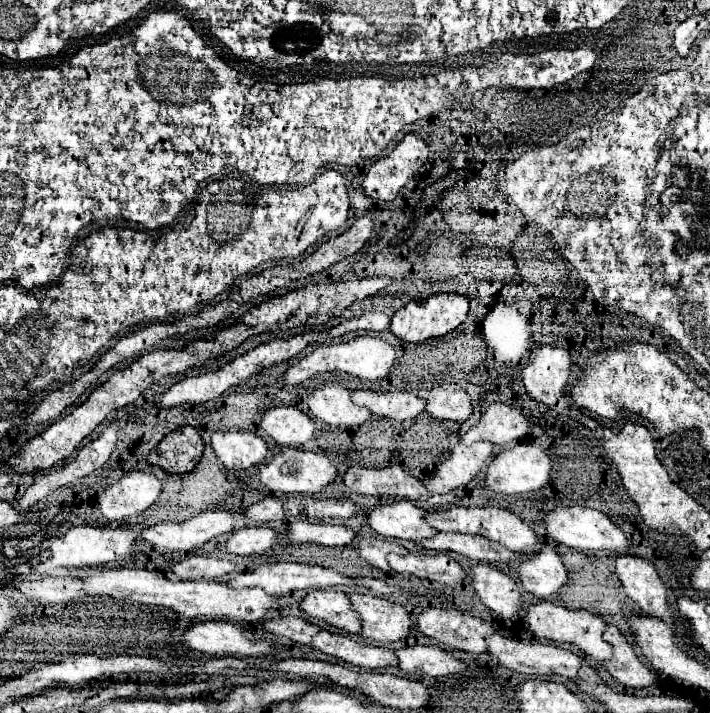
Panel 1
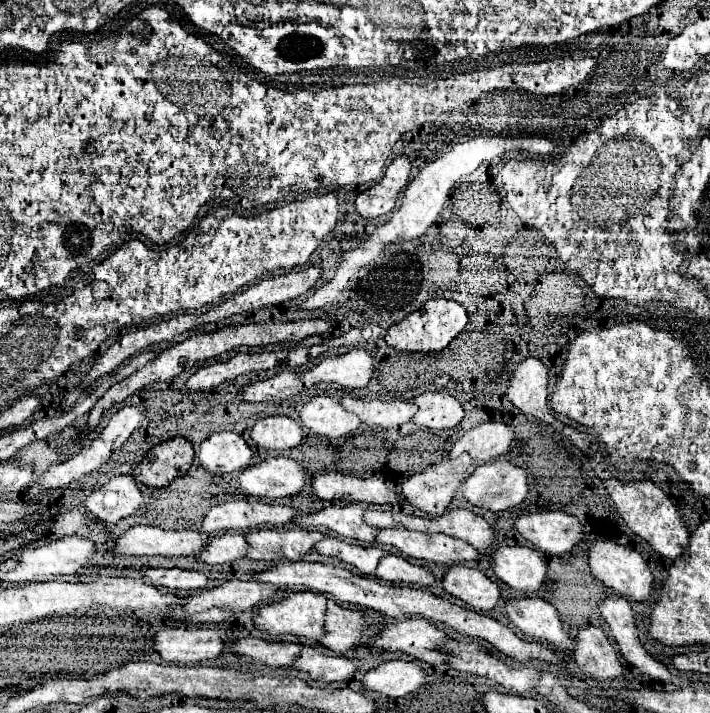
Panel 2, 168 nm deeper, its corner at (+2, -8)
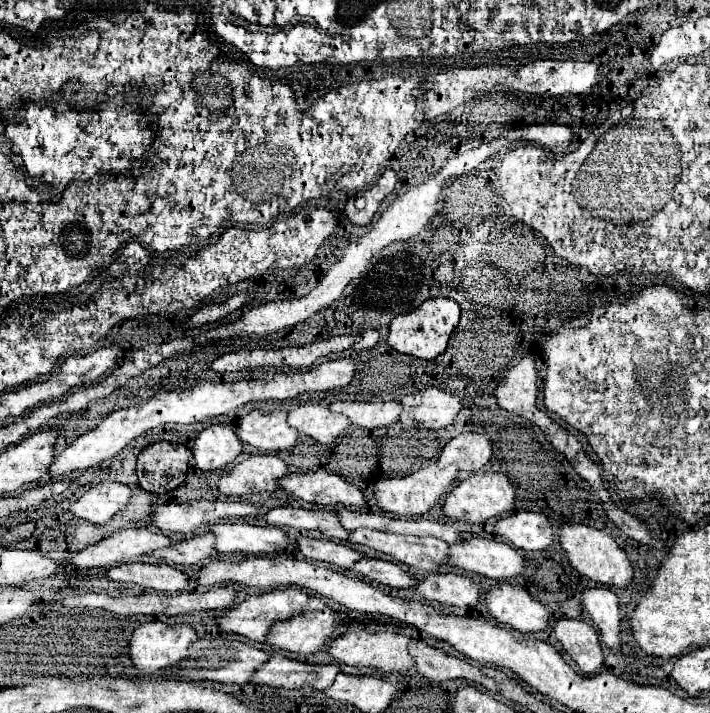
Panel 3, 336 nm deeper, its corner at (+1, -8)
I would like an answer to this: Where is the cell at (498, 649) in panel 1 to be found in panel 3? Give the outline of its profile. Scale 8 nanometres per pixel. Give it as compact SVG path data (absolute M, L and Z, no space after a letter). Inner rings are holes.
M411 640L411 644L407 646L409 654L415 660L415 670L435 682L441 680L455 680L455 678L463 678L463 680L471 680L475 684L481 684L483 688L487 688L489 692L497 690L497 684L493 678L481 676L477 666L471 666L465 660L459 660L455 656L445 654L443 650L431 648L427 646L427 642L423 640Z

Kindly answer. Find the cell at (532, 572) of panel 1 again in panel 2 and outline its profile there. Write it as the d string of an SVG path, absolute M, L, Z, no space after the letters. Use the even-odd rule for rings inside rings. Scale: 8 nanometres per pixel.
M500 546L490 552L494 574L512 590L534 594L546 584L546 562L542 554L526 546Z

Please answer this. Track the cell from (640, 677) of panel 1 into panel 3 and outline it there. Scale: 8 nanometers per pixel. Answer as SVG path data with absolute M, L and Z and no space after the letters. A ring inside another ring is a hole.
M559 618L551 626L551 632L583 674L595 674L601 670L603 650L599 634L587 622Z

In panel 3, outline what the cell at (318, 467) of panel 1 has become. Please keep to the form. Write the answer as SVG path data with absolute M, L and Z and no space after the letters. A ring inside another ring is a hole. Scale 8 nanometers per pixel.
M249 456L231 472L221 476L217 488L225 496L253 496L273 492L277 488L277 480L287 474L289 470L285 462L277 456Z

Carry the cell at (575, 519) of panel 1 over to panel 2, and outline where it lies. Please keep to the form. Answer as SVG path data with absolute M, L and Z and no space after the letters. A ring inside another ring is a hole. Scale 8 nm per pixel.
M538 512L522 516L514 528L540 552L564 554L586 540L584 524L566 512Z

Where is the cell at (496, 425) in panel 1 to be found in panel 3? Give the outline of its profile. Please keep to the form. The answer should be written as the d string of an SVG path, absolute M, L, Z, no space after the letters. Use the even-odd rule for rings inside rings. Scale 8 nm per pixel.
M465 432L445 444L437 466L445 468L447 464L455 464L463 472L479 472L491 460L491 454L491 442L485 434Z

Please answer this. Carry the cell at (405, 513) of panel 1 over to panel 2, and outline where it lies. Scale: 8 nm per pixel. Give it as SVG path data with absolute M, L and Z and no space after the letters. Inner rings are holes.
M358 504L350 506L330 506L326 510L304 514L296 520L302 528L330 528L340 536L362 540L362 542L374 542L378 528L364 522L364 508Z

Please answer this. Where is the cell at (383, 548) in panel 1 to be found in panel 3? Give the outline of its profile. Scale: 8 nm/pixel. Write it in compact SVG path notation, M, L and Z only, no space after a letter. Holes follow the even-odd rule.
M297 538L295 546L299 552L303 552L305 558L317 560L317 562L329 562L343 570L347 570L355 560L361 558L359 552L331 540L315 540L315 538Z

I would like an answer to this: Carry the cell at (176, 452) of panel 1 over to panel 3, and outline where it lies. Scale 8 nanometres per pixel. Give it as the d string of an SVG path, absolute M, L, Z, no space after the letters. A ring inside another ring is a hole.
M155 442L137 458L139 486L151 494L167 494L175 490L187 476L191 450L183 444Z

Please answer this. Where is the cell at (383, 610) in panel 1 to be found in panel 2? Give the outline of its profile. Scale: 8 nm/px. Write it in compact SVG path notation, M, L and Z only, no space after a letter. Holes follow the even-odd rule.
M328 600L326 638L318 642L338 654L346 654L350 650L356 650L368 640L366 636L368 628L370 624L364 612L348 610L348 608L338 606L334 600Z

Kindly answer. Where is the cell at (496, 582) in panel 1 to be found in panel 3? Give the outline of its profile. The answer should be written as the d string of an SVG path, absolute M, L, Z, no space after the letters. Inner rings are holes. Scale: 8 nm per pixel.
M453 572L445 574L429 574L417 584L419 594L425 600L435 600L439 604L473 608L481 602L481 590L467 576L459 576Z

